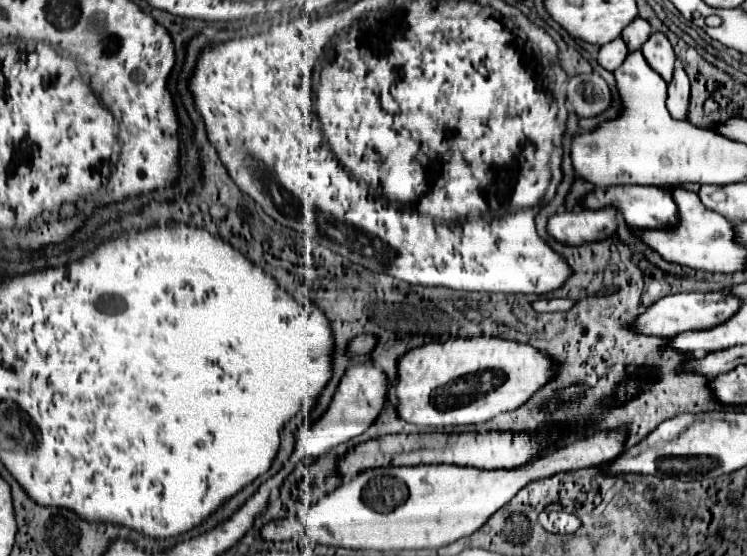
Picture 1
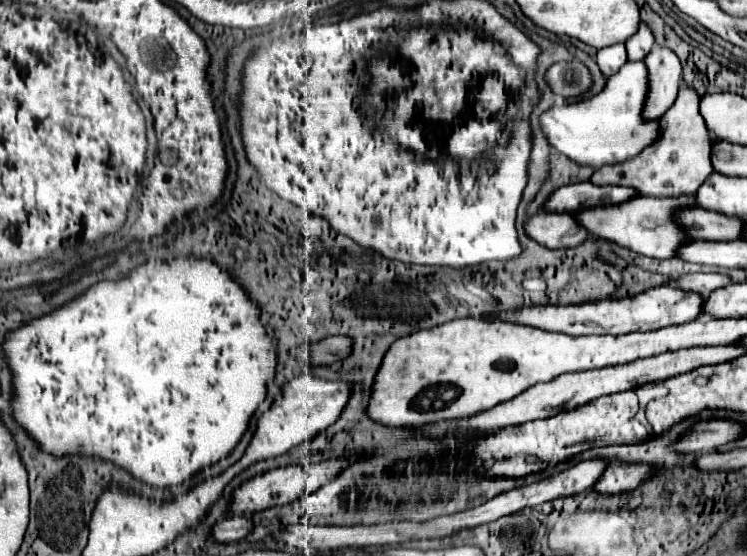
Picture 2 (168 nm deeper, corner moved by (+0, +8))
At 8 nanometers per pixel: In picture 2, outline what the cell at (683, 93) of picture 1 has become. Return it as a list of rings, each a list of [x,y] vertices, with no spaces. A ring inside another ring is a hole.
[[[687,83],[679,89],[675,103],[661,117],[661,135],[641,155],[619,163],[597,169],[591,177],[595,185],[625,185],[637,189],[647,197],[679,197],[693,195],[713,171],[711,145],[705,121],[699,113],[699,95]]]

